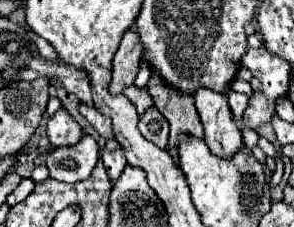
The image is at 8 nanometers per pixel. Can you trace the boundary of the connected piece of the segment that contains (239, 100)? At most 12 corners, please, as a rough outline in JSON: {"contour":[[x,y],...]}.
{"contour":[[228,92],[228,104],[234,118],[240,120],[248,106],[248,96]]}

